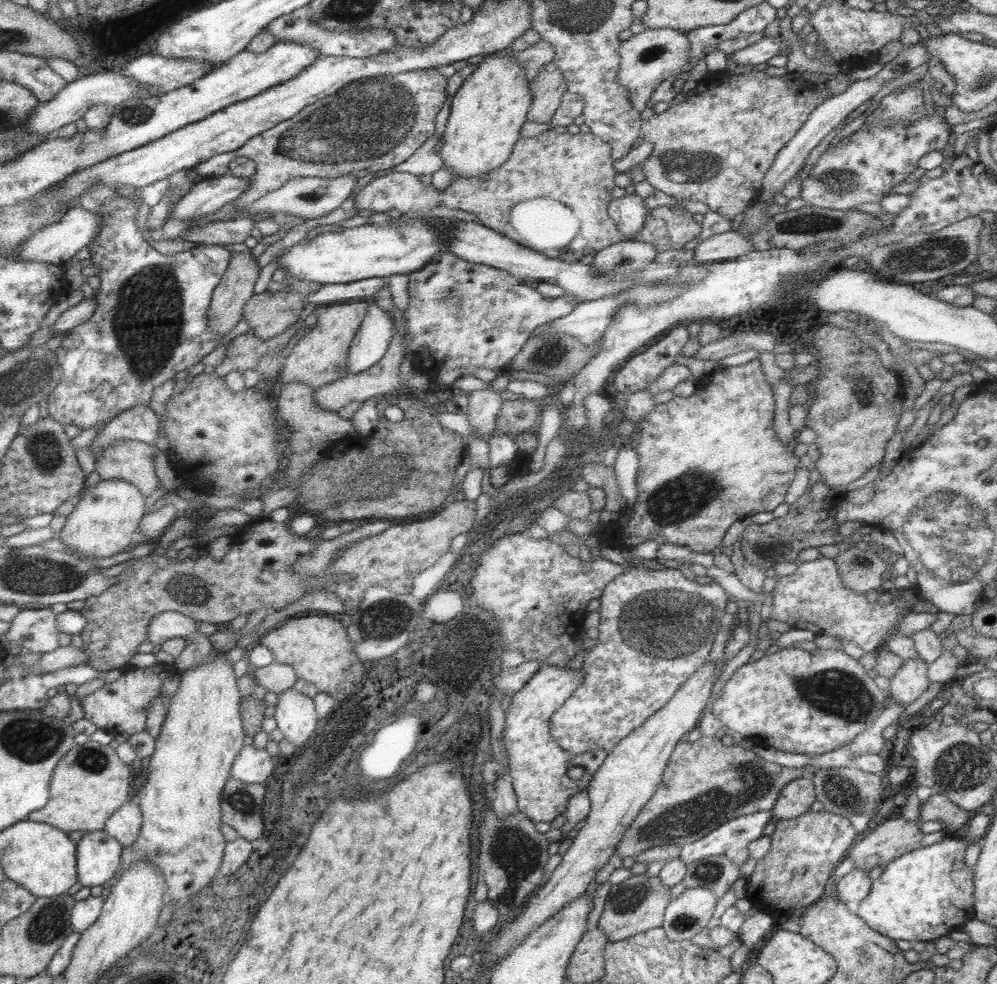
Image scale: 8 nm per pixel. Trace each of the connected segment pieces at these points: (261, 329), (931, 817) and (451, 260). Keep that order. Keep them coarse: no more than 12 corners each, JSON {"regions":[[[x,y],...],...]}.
{"regions":[[[284,273],[288,290],[252,294],[242,320],[261,340],[298,320],[321,284]],[[931,792],[920,803],[920,822],[935,821],[951,830],[973,814],[946,796]],[[441,251],[409,272],[402,358],[505,366],[574,306]]]}

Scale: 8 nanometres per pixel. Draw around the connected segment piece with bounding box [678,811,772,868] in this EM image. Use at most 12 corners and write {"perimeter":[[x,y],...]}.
{"perimeter":[[770,811],[733,818],[699,840],[681,845],[687,864],[725,855],[739,868],[747,843],[763,836]]}

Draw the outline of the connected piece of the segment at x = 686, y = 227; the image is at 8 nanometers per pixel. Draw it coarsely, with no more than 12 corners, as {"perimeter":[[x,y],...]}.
{"perimeter":[[680,207],[645,215],[635,239],[658,252],[700,234],[701,226]]}

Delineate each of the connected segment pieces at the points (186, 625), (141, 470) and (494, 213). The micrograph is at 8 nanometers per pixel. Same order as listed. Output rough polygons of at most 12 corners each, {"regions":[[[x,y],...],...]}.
{"regions":[[[175,611],[153,615],[147,642],[195,632],[195,620]],[[115,439],[96,452],[94,472],[123,480],[143,498],[161,487],[153,445]],[[519,137],[508,159],[444,190],[391,170],[353,205],[475,215],[575,263],[623,241],[607,215],[609,144]]]}

